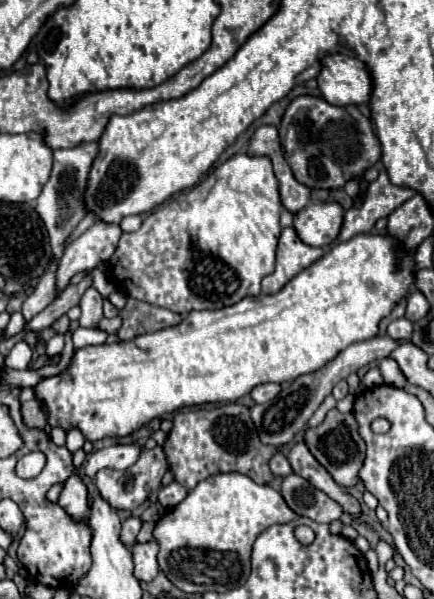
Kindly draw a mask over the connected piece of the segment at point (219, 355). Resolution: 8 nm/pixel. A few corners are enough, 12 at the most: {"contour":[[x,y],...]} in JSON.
{"contour":[[392,237],[274,295],[76,349],[50,425],[124,437],[294,381],[414,287]]}

